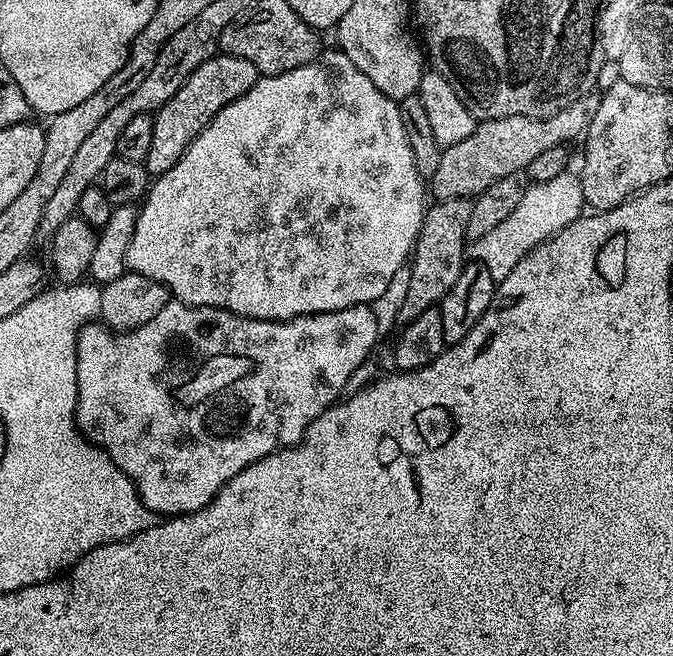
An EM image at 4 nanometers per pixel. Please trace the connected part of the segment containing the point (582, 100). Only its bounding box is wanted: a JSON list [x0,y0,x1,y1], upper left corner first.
[430,95,600,201]

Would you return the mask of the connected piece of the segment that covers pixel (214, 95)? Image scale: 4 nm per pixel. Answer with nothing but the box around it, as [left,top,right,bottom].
[143,54,261,177]

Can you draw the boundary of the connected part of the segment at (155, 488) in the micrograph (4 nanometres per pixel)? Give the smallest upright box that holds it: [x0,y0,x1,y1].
[76,298,380,518]

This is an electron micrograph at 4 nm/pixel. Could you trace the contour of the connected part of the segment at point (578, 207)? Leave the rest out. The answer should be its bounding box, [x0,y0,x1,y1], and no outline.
[470,171,585,281]

